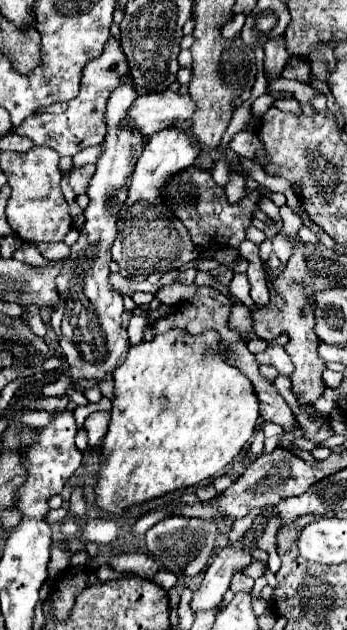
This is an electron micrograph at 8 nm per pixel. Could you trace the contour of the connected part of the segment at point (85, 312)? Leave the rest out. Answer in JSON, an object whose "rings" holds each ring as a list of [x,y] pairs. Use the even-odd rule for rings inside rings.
{"rings":[[[125,74],[119,86],[111,92],[105,108],[105,124],[107,134],[103,140],[101,156],[97,160],[95,176],[87,186],[89,206],[85,208],[85,224],[81,228],[79,240],[71,246],[69,262],[63,264],[61,274],[55,278],[59,304],[51,314],[51,328],[59,336],[59,346],[63,356],[71,366],[73,378],[95,378],[103,380],[113,368],[117,368],[129,350],[127,330],[121,326],[123,314],[123,298],[109,284],[109,262],[111,262],[111,246],[117,236],[117,218],[127,200],[129,176],[135,170],[135,164],[147,144],[147,138],[135,130],[123,130],[129,126],[129,108],[137,100],[137,90],[129,76]]]}

